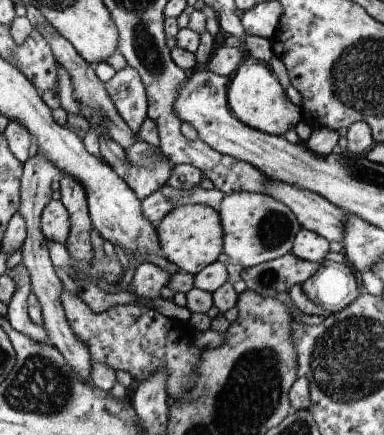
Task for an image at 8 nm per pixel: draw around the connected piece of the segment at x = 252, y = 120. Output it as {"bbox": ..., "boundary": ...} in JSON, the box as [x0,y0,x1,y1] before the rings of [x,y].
{"bbox":[227,60,302,135],"boundary":[[[246,60],[238,66],[231,76],[227,98],[231,112],[239,122],[270,135],[285,134],[302,119],[302,108],[291,103],[270,66],[261,61]]]}

